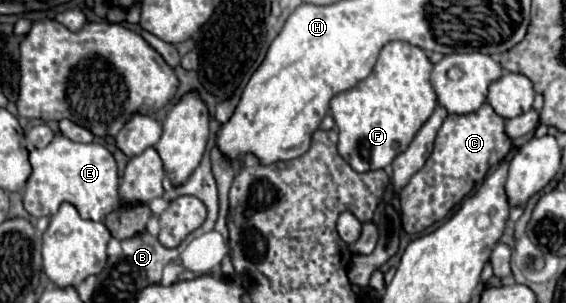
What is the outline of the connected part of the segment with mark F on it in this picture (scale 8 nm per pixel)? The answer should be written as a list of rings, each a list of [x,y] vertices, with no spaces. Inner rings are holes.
[[[388,42],[374,70],[356,88],[336,94],[330,110],[338,126],[338,152],[356,170],[368,172],[388,166],[412,142],[436,108],[436,92],[430,84],[432,62],[426,52],[408,42]]]

